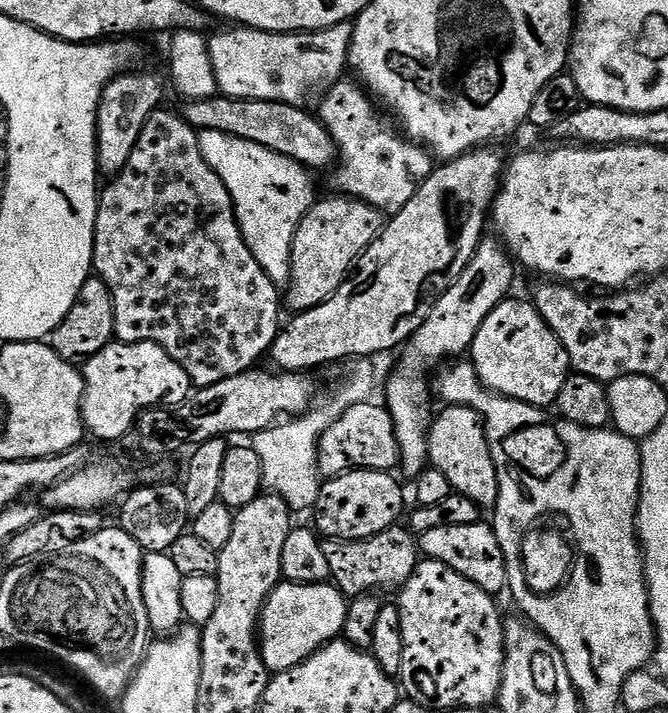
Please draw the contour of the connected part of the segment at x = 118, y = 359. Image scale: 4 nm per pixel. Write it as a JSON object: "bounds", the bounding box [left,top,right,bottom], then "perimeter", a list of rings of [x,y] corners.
{"bounds":[80,342,194,441],"perimeter":[[[150,342],[108,344],[86,361],[82,375],[84,401],[80,413],[84,415],[85,429],[100,440],[123,441],[133,431],[145,410],[163,404],[181,404],[194,388],[186,370],[182,370],[182,366],[178,366],[178,362],[174,362],[174,358],[170,358],[162,346]]]}

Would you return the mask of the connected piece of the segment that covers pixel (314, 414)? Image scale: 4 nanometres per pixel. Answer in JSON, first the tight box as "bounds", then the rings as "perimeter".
{"bounds":[250,363,372,514],"perimeter":[[[371,363],[357,364],[360,365],[333,390],[332,396],[326,397],[321,404],[320,401],[313,403],[303,416],[277,423],[251,437],[250,447],[258,454],[258,458],[262,458],[264,488],[271,495],[283,498],[293,513],[300,514],[307,508],[308,511],[315,509],[322,483],[322,477],[316,466],[316,450],[320,445],[320,435],[332,425],[333,420],[342,418],[342,414],[350,410],[350,406],[365,403],[371,397],[368,396],[372,392],[372,368],[368,365]]]}

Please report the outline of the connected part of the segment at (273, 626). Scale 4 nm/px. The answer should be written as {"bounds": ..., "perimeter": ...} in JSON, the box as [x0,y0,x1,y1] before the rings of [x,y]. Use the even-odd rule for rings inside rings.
{"bounds":[258,582,348,673],"perimeter":[[[281,582],[268,595],[260,616],[258,643],[260,657],[269,673],[285,672],[310,658],[317,650],[337,639],[344,631],[348,600],[331,582],[289,584]]]}

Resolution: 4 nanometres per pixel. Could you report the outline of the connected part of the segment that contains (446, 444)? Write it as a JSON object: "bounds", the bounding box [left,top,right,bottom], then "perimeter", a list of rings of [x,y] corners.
{"bounds":[428,404,498,510],"perimeter":[[[461,404],[441,407],[428,430],[428,459],[431,467],[442,470],[453,492],[470,498],[482,510],[495,509],[498,502],[498,474],[486,438],[484,417]]]}

